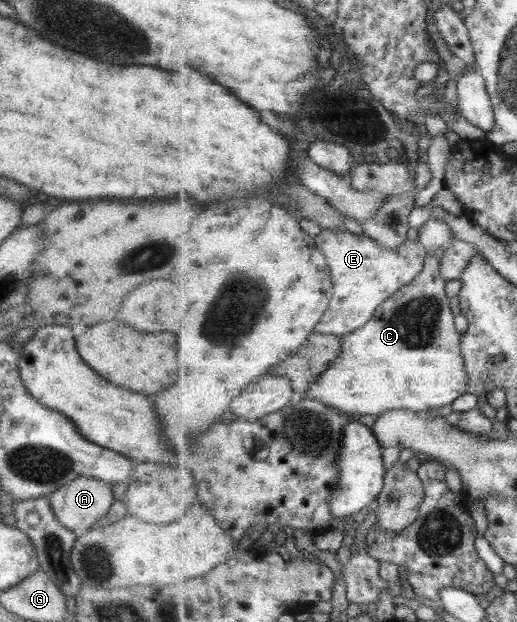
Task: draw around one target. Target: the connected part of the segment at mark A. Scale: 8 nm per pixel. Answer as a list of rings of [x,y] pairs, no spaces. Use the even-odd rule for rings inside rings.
[[[78,477],[48,496],[54,516],[67,529],[86,532],[108,516],[115,501],[113,486],[104,481]]]

